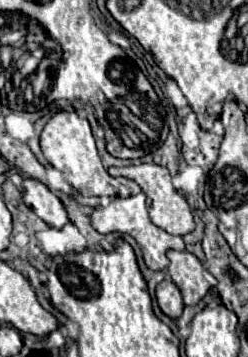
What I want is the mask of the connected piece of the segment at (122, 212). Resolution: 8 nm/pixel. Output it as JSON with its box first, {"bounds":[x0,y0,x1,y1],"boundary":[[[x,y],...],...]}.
{"bounds":[91,192,185,270],"boundary":[[[139,192],[135,196],[127,196],[127,198],[115,198],[107,208],[95,208],[91,212],[91,218],[93,218],[93,226],[103,234],[103,232],[125,232],[125,234],[131,234],[137,244],[141,246],[141,254],[145,258],[145,264],[149,270],[165,270],[169,266],[169,260],[167,260],[167,250],[185,250],[185,242],[181,236],[171,236],[167,234],[165,230],[157,228],[151,218],[149,218],[149,212],[147,212],[147,204],[145,204],[145,194]]]}

